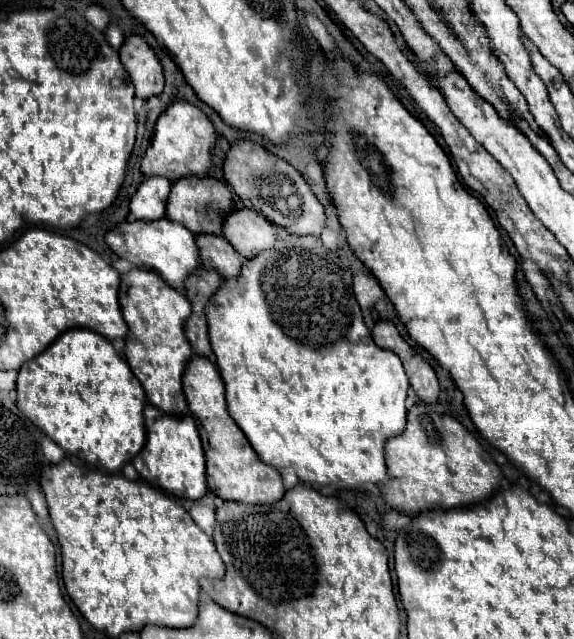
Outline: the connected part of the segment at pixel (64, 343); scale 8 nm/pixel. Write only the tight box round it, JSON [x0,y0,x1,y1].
[16,329,146,473]

